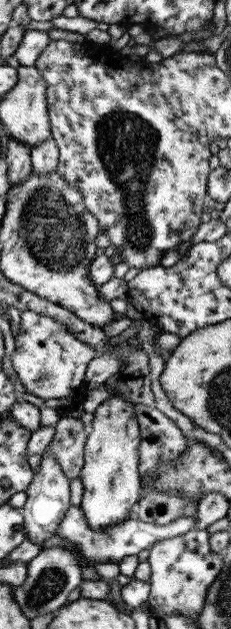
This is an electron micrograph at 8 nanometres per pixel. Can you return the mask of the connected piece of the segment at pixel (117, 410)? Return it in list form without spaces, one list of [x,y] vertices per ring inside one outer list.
[[[107,390],[107,392],[110,394],[107,401],[102,403],[94,413],[95,418],[92,421],[93,430],[89,433],[89,438],[85,447],[85,468],[83,469],[80,478],[83,483],[83,498],[80,504],[85,511],[85,518],[88,520],[89,526],[94,531],[106,531],[111,525],[117,525],[117,523],[126,521],[128,519],[128,513],[130,513],[130,507],[132,507],[136,501],[140,501],[139,494],[142,491],[140,481],[141,475],[138,472],[138,462],[140,461],[140,427],[138,427],[137,424],[137,417],[134,416],[134,405],[132,405],[130,401],[124,400],[120,394],[112,394],[112,391],[109,390]]]

